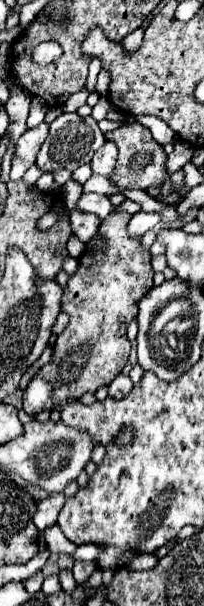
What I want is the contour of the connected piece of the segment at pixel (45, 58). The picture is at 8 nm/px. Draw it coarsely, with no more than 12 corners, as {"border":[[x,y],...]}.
{"border":[[54,41],[41,43],[32,59],[46,66],[62,55]]}

